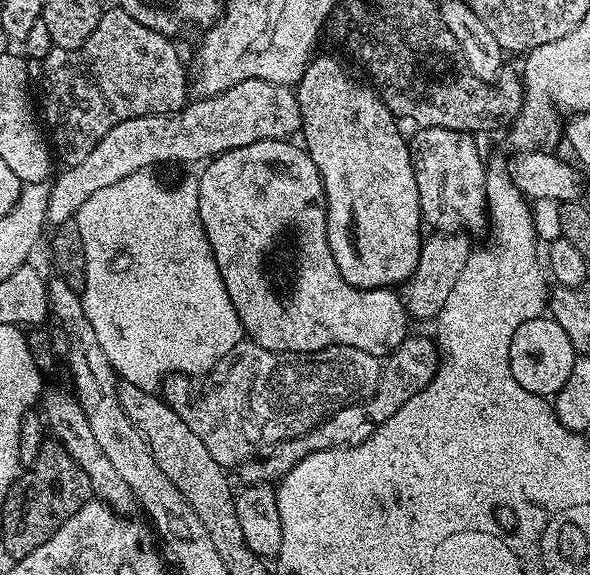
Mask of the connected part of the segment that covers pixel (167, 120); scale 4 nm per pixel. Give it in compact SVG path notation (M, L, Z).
M248 80L201 99L205 100L186 103L179 112L127 118L111 126L111 130L103 134L99 146L95 146L83 162L62 167L62 172L56 173L57 181L55 176L49 191L48 223L56 226L74 219L91 194L107 186L115 186L115 182L131 174L152 169L160 160L211 159L251 142L289 140L301 131L297 94L287 84Z

